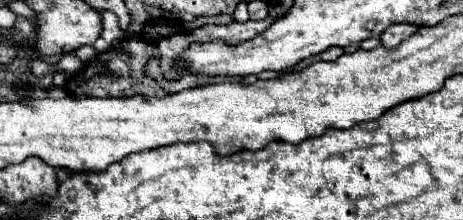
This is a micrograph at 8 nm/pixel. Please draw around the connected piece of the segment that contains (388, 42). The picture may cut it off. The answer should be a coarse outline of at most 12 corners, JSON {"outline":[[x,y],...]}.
{"outline":[[392,25],[382,35],[382,47],[394,49],[418,27]]}

